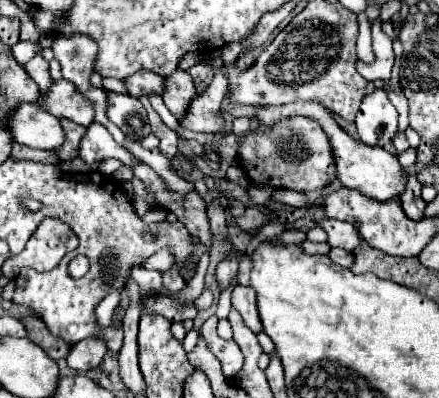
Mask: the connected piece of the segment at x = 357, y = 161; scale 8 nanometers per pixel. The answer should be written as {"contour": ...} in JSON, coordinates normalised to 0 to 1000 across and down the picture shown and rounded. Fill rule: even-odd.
{"contour":[[[663,256],[663,261],[645,261],[645,266],[613,266],[595,281],[585,281],[585,307],[590,312],[626,312],[654,291],[667,286],[686,286],[686,291],[704,291],[704,296],[722,296],[722,307],[731,307],[736,327],[745,332],[754,367],[759,367],[759,392],[763,392],[763,412],[768,412],[768,447],[777,452],[777,462],[786,472],[800,477],[818,477],[827,492],[845,497],[845,503],[891,503],[891,497],[913,497],[927,467],[927,437],[918,437],[913,412],[904,407],[904,392],[886,387],[872,372],[850,372],[850,367],[822,367],[813,352],[804,352],[786,327],[777,327],[768,317],[768,307],[754,296],[754,286],[727,261],[727,256]]]}

